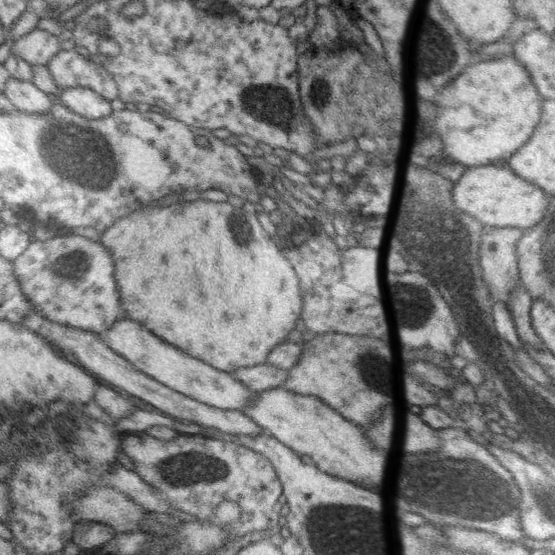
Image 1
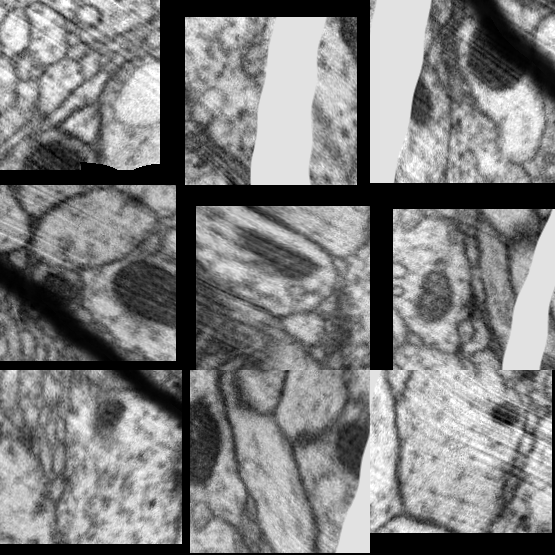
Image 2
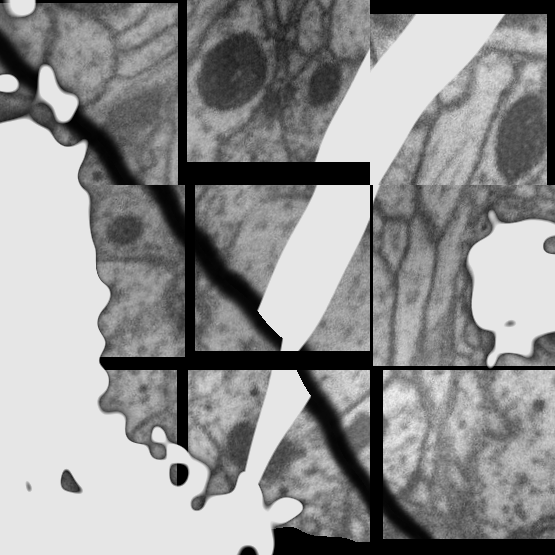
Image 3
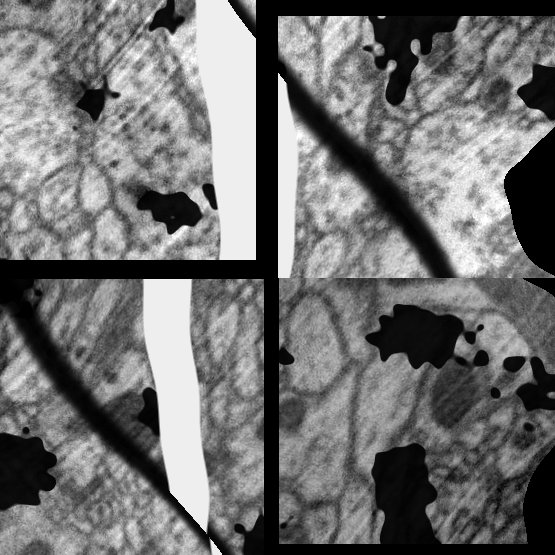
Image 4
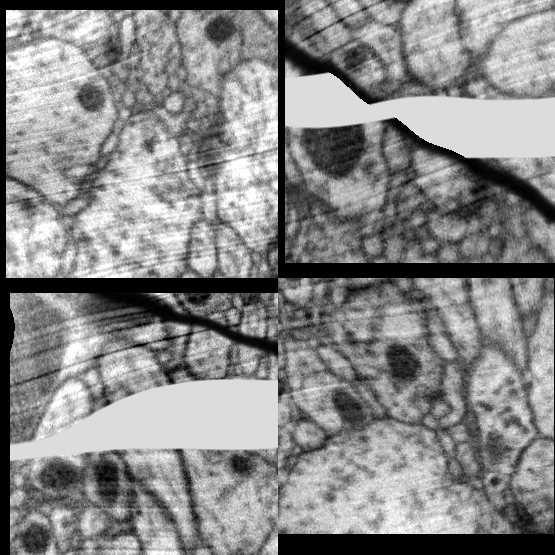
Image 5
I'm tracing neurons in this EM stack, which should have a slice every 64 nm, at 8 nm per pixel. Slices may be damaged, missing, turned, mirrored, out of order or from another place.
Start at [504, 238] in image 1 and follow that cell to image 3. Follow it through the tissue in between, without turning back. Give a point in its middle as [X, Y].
[136, 61]

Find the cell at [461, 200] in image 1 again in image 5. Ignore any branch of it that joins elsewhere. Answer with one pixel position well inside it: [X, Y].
[431, 36]

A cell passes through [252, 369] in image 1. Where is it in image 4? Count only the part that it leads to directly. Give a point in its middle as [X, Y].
[320, 519]

